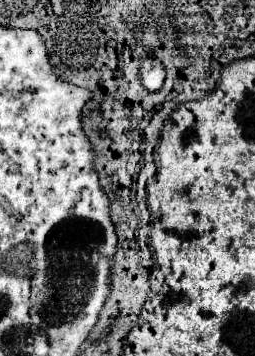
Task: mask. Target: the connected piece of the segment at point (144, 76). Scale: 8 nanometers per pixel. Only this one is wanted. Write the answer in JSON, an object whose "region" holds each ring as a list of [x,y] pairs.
{"region":[[[147,57],[139,63],[139,75],[141,75],[141,85],[149,91],[155,93],[163,87],[165,81],[165,67],[159,59],[155,57]]]}

